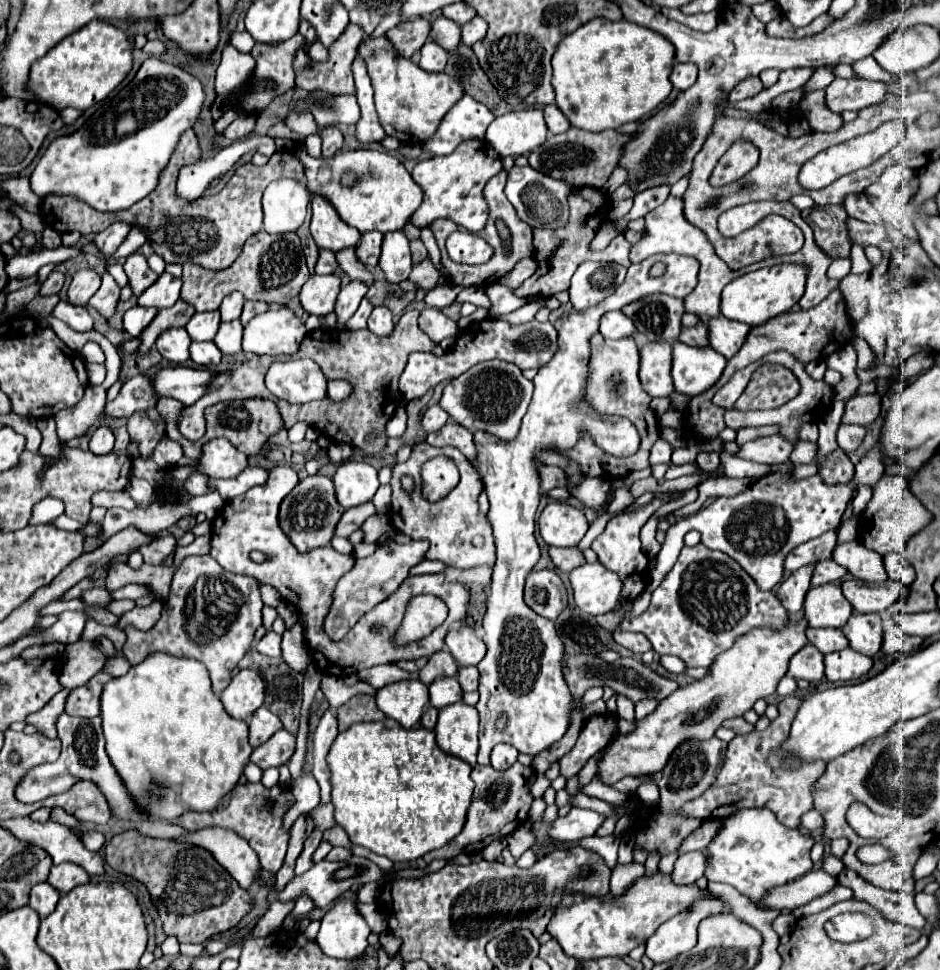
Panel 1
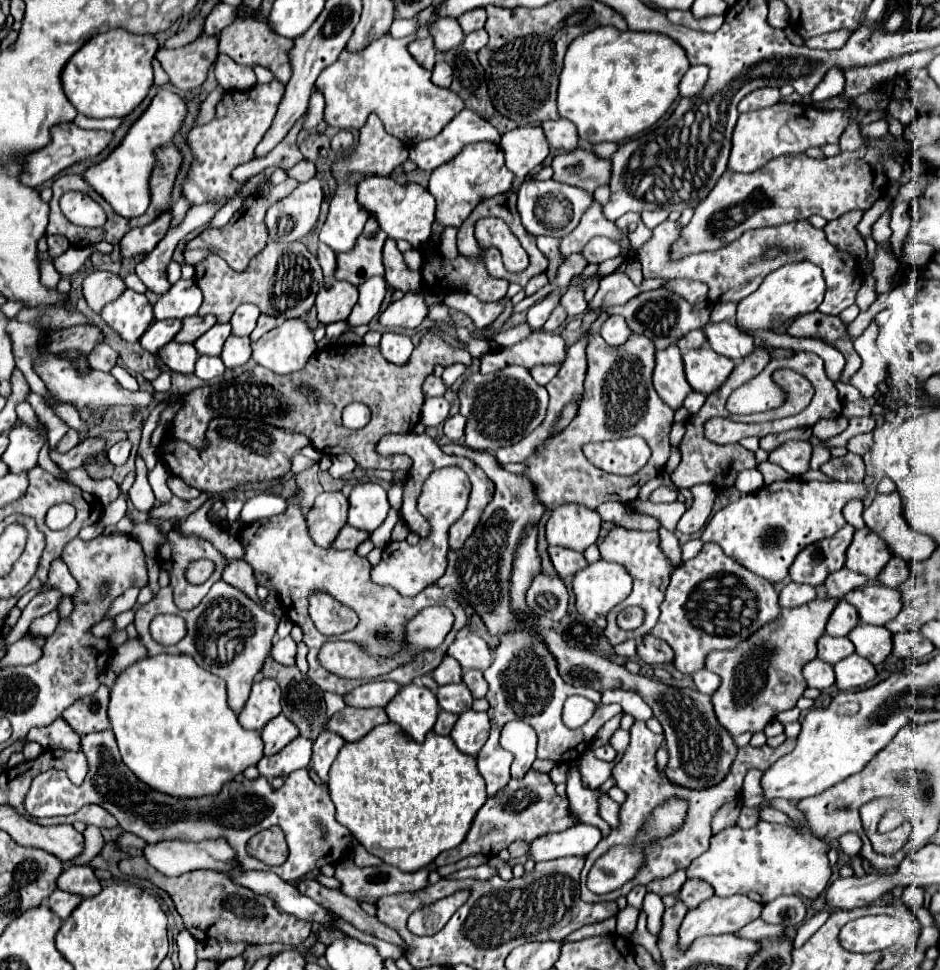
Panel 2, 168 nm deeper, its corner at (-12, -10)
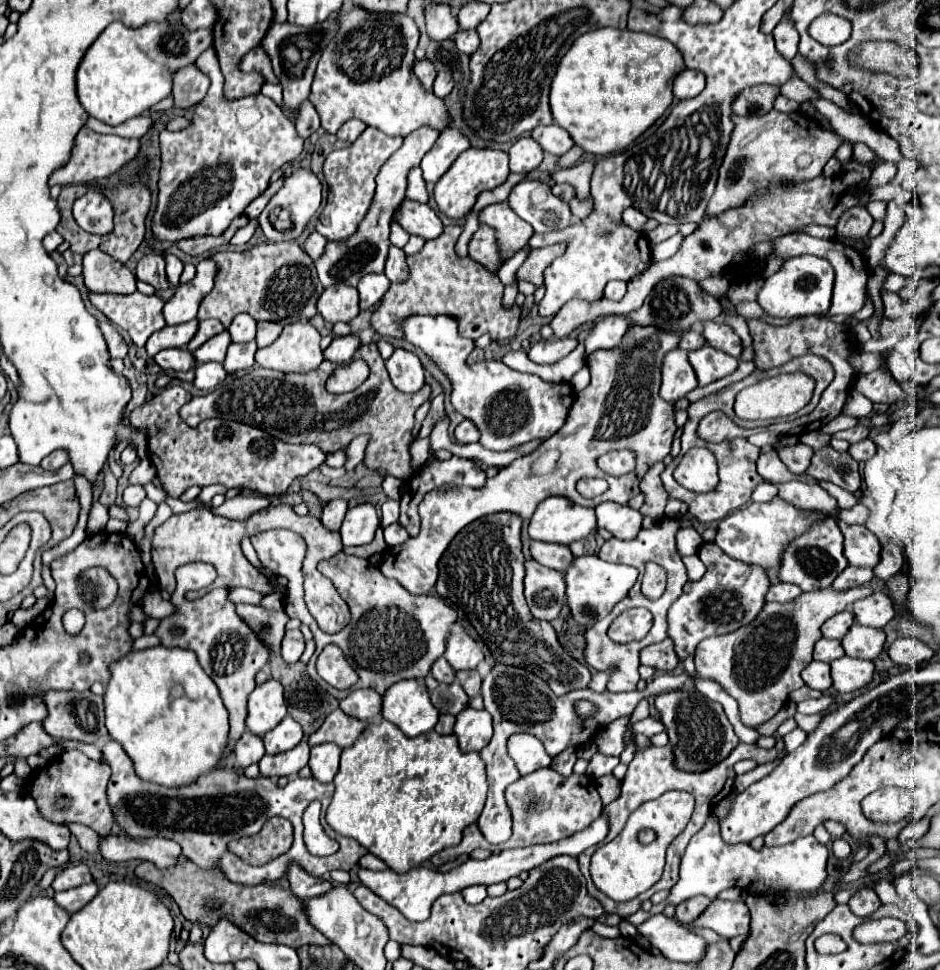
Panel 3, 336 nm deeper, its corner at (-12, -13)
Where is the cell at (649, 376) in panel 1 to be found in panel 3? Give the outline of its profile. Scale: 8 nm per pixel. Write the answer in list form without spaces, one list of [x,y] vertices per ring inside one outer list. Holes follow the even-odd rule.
[[[683,349],[669,351],[663,359],[661,397],[669,403],[675,403],[695,387],[697,387],[697,379],[693,367],[687,361],[687,353]]]

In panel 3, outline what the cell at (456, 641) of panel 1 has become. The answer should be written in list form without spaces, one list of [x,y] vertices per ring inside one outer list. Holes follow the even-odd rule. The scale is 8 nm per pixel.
[[[460,624],[460,633],[450,633],[443,657],[455,671],[463,671],[463,669],[475,669],[477,663],[483,659],[483,651],[477,647],[477,643],[469,637]]]

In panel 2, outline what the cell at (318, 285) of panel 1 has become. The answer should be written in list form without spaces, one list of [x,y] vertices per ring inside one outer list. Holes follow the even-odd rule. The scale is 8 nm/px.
[[[333,280],[321,288],[317,294],[317,314],[323,324],[331,324],[337,320],[347,320],[353,306],[357,302],[357,288],[349,282]]]

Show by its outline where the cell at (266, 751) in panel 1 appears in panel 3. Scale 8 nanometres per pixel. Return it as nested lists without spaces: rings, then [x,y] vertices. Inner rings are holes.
[[[303,739],[297,747],[285,751],[285,753],[279,753],[279,755],[265,755],[261,761],[259,761],[259,769],[261,769],[261,775],[265,777],[291,777],[291,775],[297,775],[309,761],[309,743]]]

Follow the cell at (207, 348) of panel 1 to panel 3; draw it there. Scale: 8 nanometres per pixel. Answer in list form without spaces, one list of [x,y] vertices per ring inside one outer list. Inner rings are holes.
[[[199,363],[195,367],[195,387],[201,391],[213,389],[215,385],[219,385],[225,379],[225,369],[221,363]]]

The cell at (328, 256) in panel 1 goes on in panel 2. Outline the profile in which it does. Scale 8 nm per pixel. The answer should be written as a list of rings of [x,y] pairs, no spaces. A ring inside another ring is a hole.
[[[319,242],[317,258],[319,258],[319,264],[321,264],[321,268],[323,268],[323,274],[325,274],[325,276],[333,276],[333,272],[335,272],[335,266],[337,266],[335,252],[333,252],[333,250],[331,250],[327,244]]]

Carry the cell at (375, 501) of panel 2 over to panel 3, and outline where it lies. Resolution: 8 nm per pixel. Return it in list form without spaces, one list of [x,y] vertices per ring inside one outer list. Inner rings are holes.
[[[361,503],[347,509],[345,521],[339,533],[341,533],[343,545],[351,547],[351,545],[371,543],[377,529],[379,529],[379,515],[377,515],[375,505]]]

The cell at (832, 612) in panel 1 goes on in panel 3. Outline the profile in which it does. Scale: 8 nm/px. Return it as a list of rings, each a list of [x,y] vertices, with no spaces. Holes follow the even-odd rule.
[[[849,611],[837,613],[837,615],[833,615],[829,621],[823,623],[823,637],[843,639],[843,635],[849,631],[849,627],[851,627],[853,623],[855,623],[853,613],[849,613]]]

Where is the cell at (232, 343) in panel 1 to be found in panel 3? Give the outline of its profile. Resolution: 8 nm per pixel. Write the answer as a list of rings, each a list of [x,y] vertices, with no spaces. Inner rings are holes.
[[[255,341],[249,343],[231,343],[227,349],[227,357],[223,361],[223,367],[227,373],[235,373],[239,369],[249,369],[255,363]]]

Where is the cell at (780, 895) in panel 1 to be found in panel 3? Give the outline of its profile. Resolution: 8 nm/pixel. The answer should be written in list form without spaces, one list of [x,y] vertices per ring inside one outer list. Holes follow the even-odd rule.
[[[861,887],[851,899],[849,899],[849,909],[859,915],[859,917],[867,917],[871,915],[875,909],[879,909],[881,901],[877,897],[877,893],[869,887]]]

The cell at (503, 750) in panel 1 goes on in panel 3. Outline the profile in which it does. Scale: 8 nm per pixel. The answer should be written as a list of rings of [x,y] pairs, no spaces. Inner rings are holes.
[[[531,733],[511,735],[507,749],[509,749],[509,757],[515,761],[521,775],[529,775],[535,769],[551,765],[551,757],[547,755],[543,743]]]

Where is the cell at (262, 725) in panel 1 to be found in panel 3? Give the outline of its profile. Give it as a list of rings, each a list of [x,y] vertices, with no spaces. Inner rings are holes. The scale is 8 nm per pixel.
[[[289,715],[277,725],[273,727],[269,733],[265,733],[263,741],[265,741],[265,751],[269,755],[277,755],[283,751],[293,749],[299,741],[303,739],[303,731],[301,725],[297,725]]]

